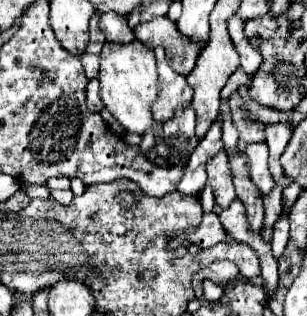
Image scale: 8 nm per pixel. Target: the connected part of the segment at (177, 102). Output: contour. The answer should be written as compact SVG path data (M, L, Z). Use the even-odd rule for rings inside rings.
M156 48L156 66L158 66L158 78L160 78L160 94L156 100L156 106L152 106L154 122L164 124L174 116L176 108L190 106L192 102L192 88L186 82L186 76L172 70L164 56L164 48Z

